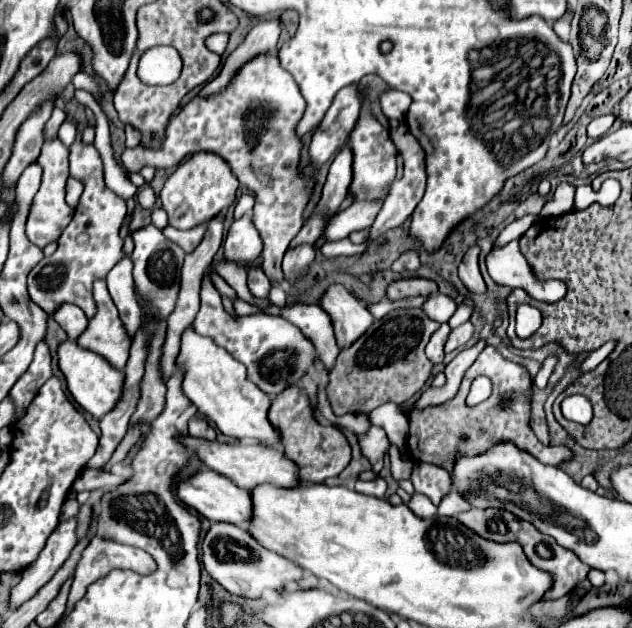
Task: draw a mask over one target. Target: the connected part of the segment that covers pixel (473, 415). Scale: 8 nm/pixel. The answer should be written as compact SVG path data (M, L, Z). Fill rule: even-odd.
M486 347L478 355L474 365L466 371L460 391L454 399L450 399L438 407L410 411L410 415L408 415L410 435L406 441L406 449L418 463L432 463L432 465L438 465L438 467L446 469L448 473L452 473L452 465L456 465L456 461L460 457L474 457L476 453L486 453L488 449L492 449L492 445L496 445L500 441L508 441L508 443L516 445L518 449L528 451L540 463L560 467L564 461L570 461L574 455L564 445L554 445L554 447L542 445L536 439L536 435L530 431L530 425L528 425L530 393L532 393L530 385L532 385L532 379L524 367L502 359L502 355L496 349ZM478 375L488 375L492 379L494 389L492 389L492 395L484 403L480 403L476 407L468 407L464 403L464 399L470 391L472 379L476 379Z

